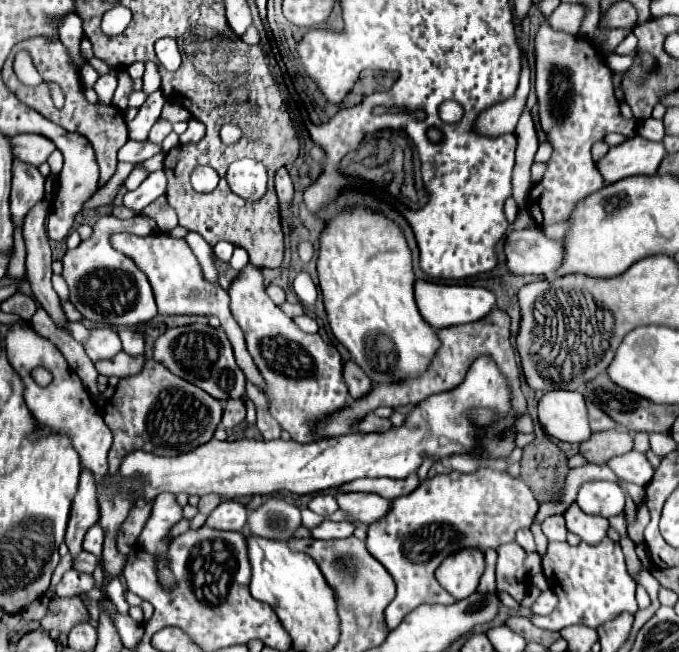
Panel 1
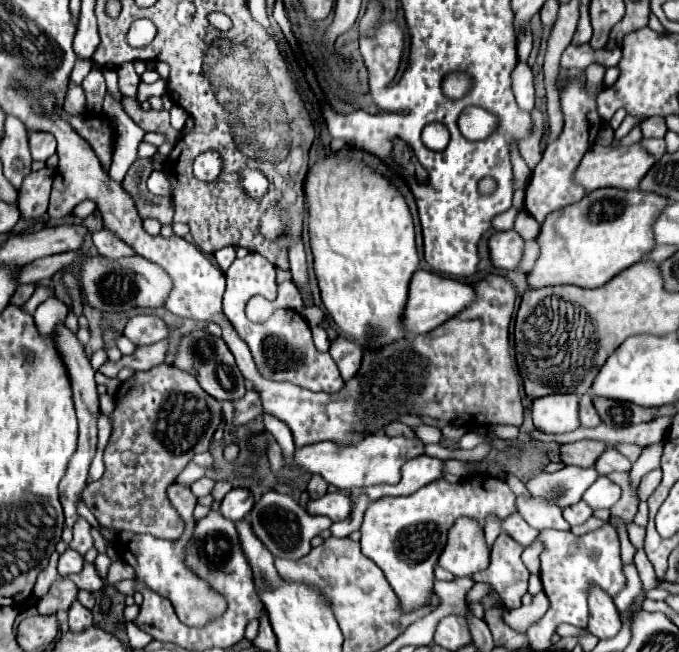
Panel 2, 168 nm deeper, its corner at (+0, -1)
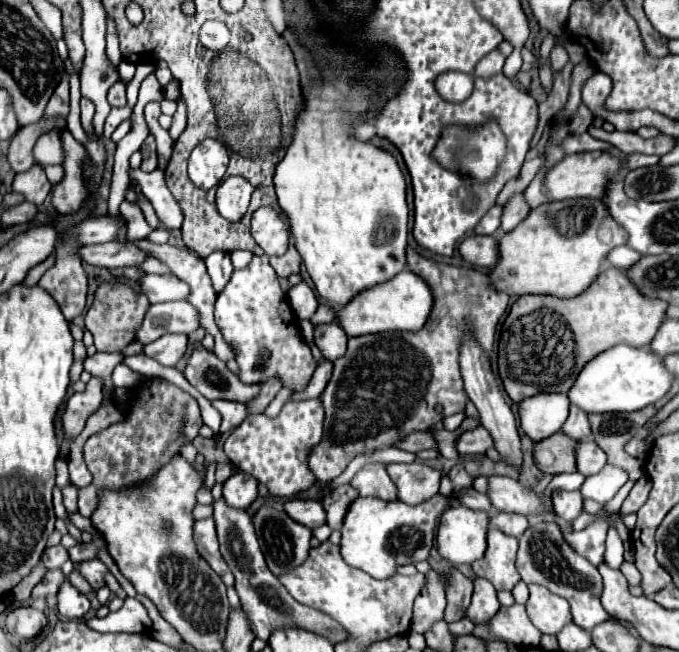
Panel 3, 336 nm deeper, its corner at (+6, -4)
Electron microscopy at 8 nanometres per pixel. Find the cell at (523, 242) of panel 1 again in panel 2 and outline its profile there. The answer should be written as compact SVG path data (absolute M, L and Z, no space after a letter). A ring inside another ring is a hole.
M514 230L494 232L488 238L490 260L500 270L516 270L522 258L522 248L524 248L524 240Z

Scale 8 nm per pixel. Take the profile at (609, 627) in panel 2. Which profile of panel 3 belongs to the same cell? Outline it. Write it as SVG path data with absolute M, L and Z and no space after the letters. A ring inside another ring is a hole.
M538 523L526 529L526 533L520 537L516 569L524 583L542 583L550 591L568 599L574 623L584 631L592 631L596 625L610 619L610 615L600 603L602 577L598 569L594 569L594 565L590 565L580 555L574 555L570 547L566 547L566 541L562 539L562 533L556 523Z

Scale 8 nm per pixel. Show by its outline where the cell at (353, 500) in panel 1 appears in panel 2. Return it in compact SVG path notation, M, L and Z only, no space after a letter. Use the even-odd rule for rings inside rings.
M328 492L316 500L308 500L306 512L308 514L322 514L328 516L332 522L344 520L352 510L350 494L346 492Z

